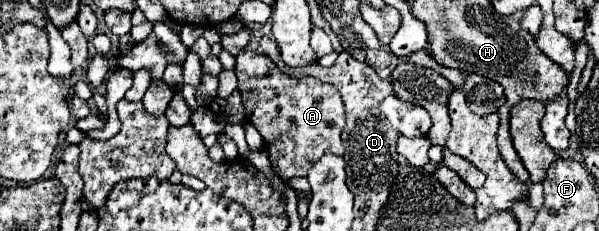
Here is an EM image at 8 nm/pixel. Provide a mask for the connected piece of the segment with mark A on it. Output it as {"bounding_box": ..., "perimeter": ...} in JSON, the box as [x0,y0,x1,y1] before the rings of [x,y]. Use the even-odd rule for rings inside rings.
{"bounding_box":[236,50,344,186],"perimeter":[[[242,50],[242,54],[236,56],[236,78],[238,78],[238,90],[242,94],[242,104],[246,108],[246,116],[254,116],[254,128],[266,138],[266,150],[270,152],[272,169],[281,181],[289,186],[288,181],[294,177],[306,177],[310,166],[320,160],[320,156],[332,152],[332,154],[344,154],[344,146],[340,140],[342,128],[344,128],[344,106],[340,100],[340,94],[334,86],[326,82],[318,82],[314,76],[286,76],[268,56],[256,54],[252,50]]]}

